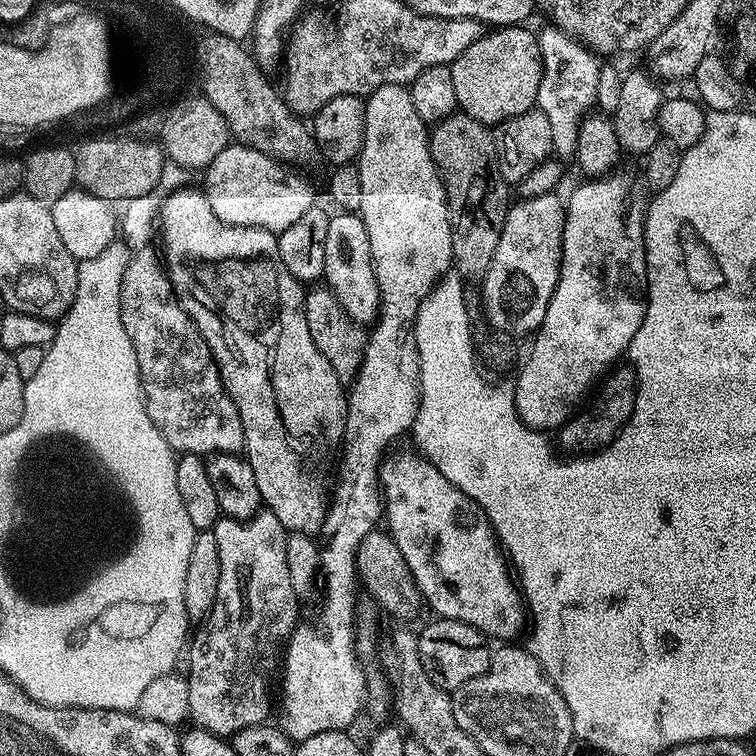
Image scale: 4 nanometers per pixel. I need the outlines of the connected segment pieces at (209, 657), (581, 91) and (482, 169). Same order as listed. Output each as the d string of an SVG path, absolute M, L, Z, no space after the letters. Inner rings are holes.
M261 510L248 519L224 516L214 529L218 538L218 558L222 562L222 574L218 574L218 598L208 616L191 633L186 648L186 679L190 686L189 717L197 720L199 727L221 738L231 738L238 730L251 724L262 724L268 717L268 675L277 671L282 649L292 637L296 617L298 590L290 586L290 566L286 566L286 542L288 532L274 518L274 514Z
M558 27L539 29L536 41L542 54L542 82L538 82L536 108L550 118L553 153L571 157L578 146L578 126L596 104L596 87L602 64L597 53L587 44Z
M457 110L444 120L435 121L431 125L428 134L428 149L432 155L432 161L436 163L436 173L444 183L444 193L448 199L448 217L452 227L452 262L455 271L465 281L483 281L484 275L490 270L494 250L498 250L498 238L510 207L510 199L508 200L510 186L498 170L493 133L489 125L478 122L466 113Z

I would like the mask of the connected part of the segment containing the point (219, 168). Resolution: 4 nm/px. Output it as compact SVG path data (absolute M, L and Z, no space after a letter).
M232 142L208 164L203 173L202 191L210 202L210 210L214 210L222 222L258 226L278 234L317 203L311 182L292 168L295 167L285 166L273 156Z

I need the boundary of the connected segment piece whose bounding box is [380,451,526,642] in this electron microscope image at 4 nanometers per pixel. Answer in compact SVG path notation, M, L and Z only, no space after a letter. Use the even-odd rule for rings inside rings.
M393 451L380 466L380 491L382 512L386 517L386 531L405 558L413 582L423 603L436 611L437 617L457 620L474 626L489 638L497 636L500 642L508 642L526 628L526 605L520 590L514 585L509 565L480 507L458 486L454 486L423 456L412 452Z

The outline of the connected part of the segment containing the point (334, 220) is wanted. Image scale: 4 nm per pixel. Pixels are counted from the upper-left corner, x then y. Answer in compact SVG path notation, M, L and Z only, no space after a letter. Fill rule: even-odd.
M341 211L330 215L330 226L326 226L326 266L322 280L354 322L368 326L379 316L378 278L374 274L370 238L366 234L363 216Z

